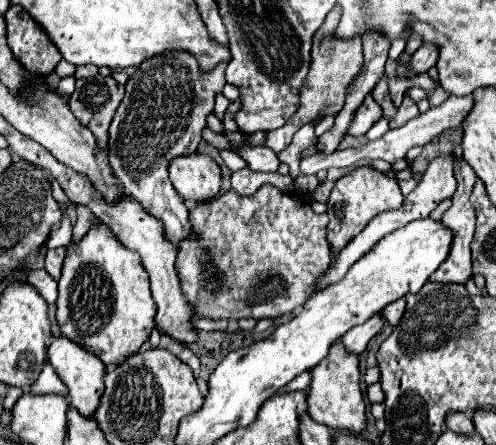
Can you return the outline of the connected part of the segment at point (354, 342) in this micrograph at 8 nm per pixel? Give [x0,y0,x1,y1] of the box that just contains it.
[342,313,384,355]

